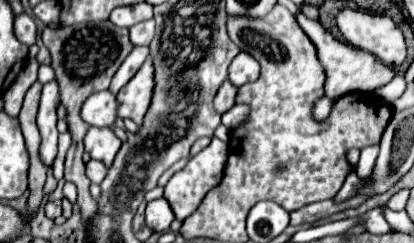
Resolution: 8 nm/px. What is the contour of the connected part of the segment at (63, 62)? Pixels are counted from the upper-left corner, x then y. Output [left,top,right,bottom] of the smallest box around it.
[42,20,134,222]

